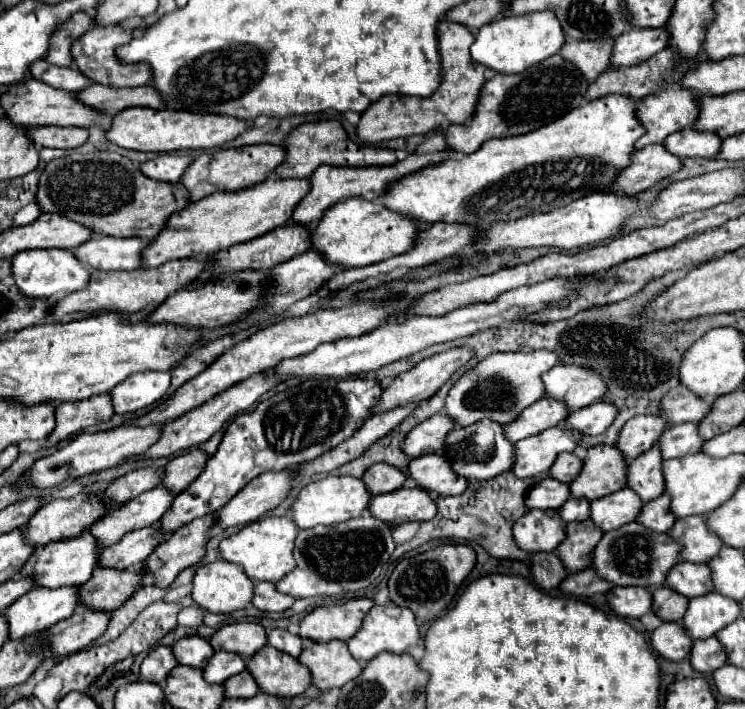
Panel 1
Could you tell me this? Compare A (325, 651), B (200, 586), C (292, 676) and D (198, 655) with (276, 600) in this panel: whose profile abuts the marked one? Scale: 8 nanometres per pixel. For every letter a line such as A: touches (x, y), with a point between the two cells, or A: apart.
A: apart
B: touches (252, 594)
C: apart
D: apart

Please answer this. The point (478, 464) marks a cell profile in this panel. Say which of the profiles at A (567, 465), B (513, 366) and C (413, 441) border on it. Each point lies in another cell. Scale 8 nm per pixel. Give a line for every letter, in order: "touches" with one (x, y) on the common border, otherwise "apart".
A: apart
B: touches (479, 420)
C: touches (444, 438)

